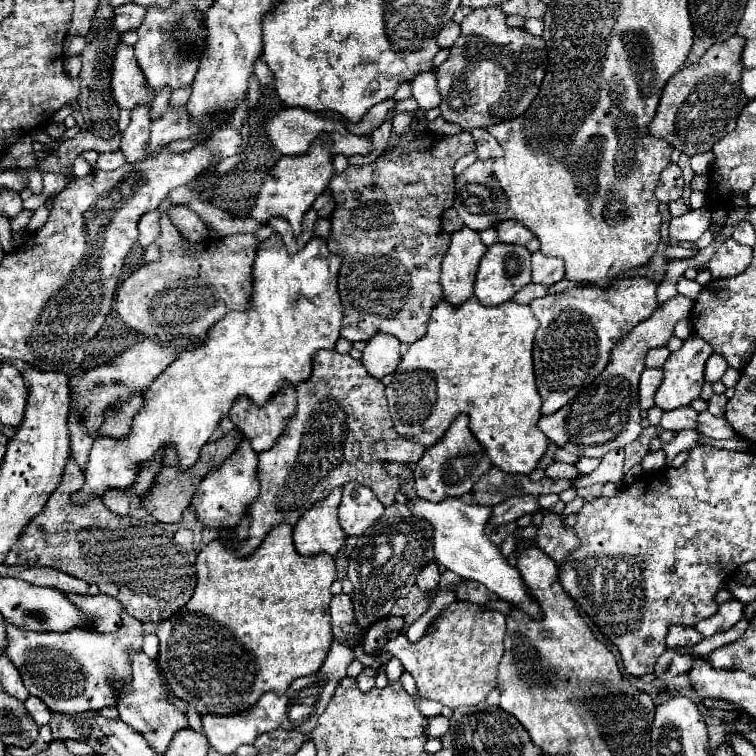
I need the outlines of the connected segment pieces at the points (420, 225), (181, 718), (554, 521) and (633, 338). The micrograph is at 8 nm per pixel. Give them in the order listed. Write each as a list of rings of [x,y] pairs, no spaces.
[[[412,123],[394,151],[364,167],[350,165],[344,173],[332,177],[330,189],[336,209],[330,215],[332,229],[326,243],[332,253],[342,255],[338,289],[344,307],[344,323],[340,335],[350,343],[366,343],[376,333],[388,333],[400,339],[400,343],[410,345],[426,335],[430,311],[442,301],[440,263],[450,247],[450,235],[442,229],[440,217],[454,205],[454,163],[472,149],[474,141],[468,131],[458,135],[426,133],[418,137]]]
[[[128,649],[128,653],[130,653],[130,665],[132,665],[130,691],[124,689],[124,683],[120,679],[112,679],[112,687],[116,691],[116,709],[120,713],[120,719],[124,719],[140,735],[144,735],[146,741],[152,745],[152,749],[156,749],[158,753],[164,753],[168,743],[172,741],[174,733],[190,727],[188,719],[186,719],[186,715],[176,713],[176,709],[172,709],[172,705],[168,705],[168,699],[166,699],[168,689],[164,685],[164,677],[158,669],[158,663],[154,659],[150,659],[148,655],[144,655],[142,651]]]
[[[556,513],[544,515],[544,521],[538,527],[536,543],[556,563],[564,561],[564,557],[568,553],[572,553],[572,549],[576,549],[576,545],[578,545],[572,529],[566,529],[562,525],[562,517]]]
[[[676,295],[664,305],[660,305],[650,319],[636,325],[636,329],[632,329],[624,339],[620,339],[614,345],[610,363],[596,377],[596,381],[588,385],[582,393],[578,393],[570,403],[566,403],[554,415],[540,417],[538,429],[558,447],[564,447],[566,451],[572,451],[578,455],[584,455],[588,447],[594,447],[594,457],[604,457],[608,451],[620,449],[636,441],[642,433],[642,425],[640,425],[642,417],[640,417],[640,405],[638,405],[638,379],[640,379],[640,373],[644,371],[644,357],[648,349],[664,345],[674,335],[674,325],[680,319],[688,319],[692,305],[694,301],[682,295]]]

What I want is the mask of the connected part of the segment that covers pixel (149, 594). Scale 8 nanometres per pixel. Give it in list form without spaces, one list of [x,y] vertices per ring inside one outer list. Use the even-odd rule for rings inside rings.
[[[70,459],[64,469],[60,487],[48,499],[44,511],[30,521],[28,529],[22,533],[22,537],[18,539],[14,549],[8,553],[4,563],[22,565],[22,567],[32,567],[32,565],[54,567],[54,569],[62,569],[64,573],[72,577],[84,579],[86,583],[96,583],[104,595],[116,597],[126,607],[126,611],[142,623],[146,621],[158,623],[172,617],[192,597],[194,587],[196,587],[196,567],[194,567],[196,555],[194,555],[192,529],[188,529],[186,523],[166,525],[158,521],[148,523],[148,529],[146,529],[146,521],[142,519],[136,521],[134,517],[116,517],[96,497],[88,501],[88,505],[84,507],[76,505],[70,501],[70,495],[76,493],[82,485],[84,485],[82,469],[76,465],[74,459]]]

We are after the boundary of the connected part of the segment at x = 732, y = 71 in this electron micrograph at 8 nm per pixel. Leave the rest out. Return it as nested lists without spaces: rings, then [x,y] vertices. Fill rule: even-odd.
[[[734,35],[724,43],[712,45],[712,49],[708,49],[700,61],[678,71],[676,77],[664,85],[656,115],[650,123],[650,135],[668,141],[682,155],[692,157],[710,151],[714,143],[730,133],[736,127],[740,111],[748,103],[740,87],[742,47],[744,39]]]

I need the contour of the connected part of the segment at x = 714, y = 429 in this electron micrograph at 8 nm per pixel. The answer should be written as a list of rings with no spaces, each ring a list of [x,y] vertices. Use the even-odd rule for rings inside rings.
[[[708,411],[698,415],[698,427],[696,429],[698,429],[698,433],[712,437],[712,439],[732,439],[736,435],[724,417],[714,417]]]

